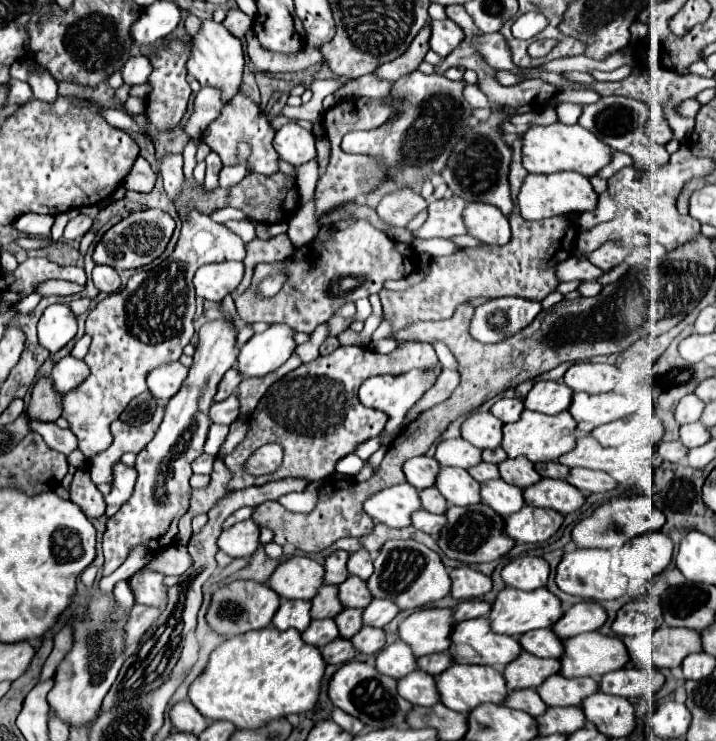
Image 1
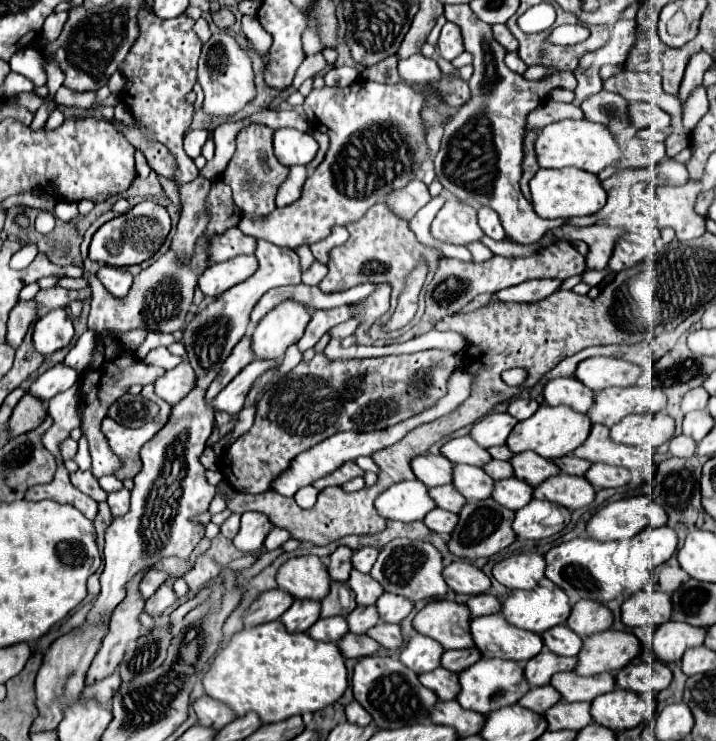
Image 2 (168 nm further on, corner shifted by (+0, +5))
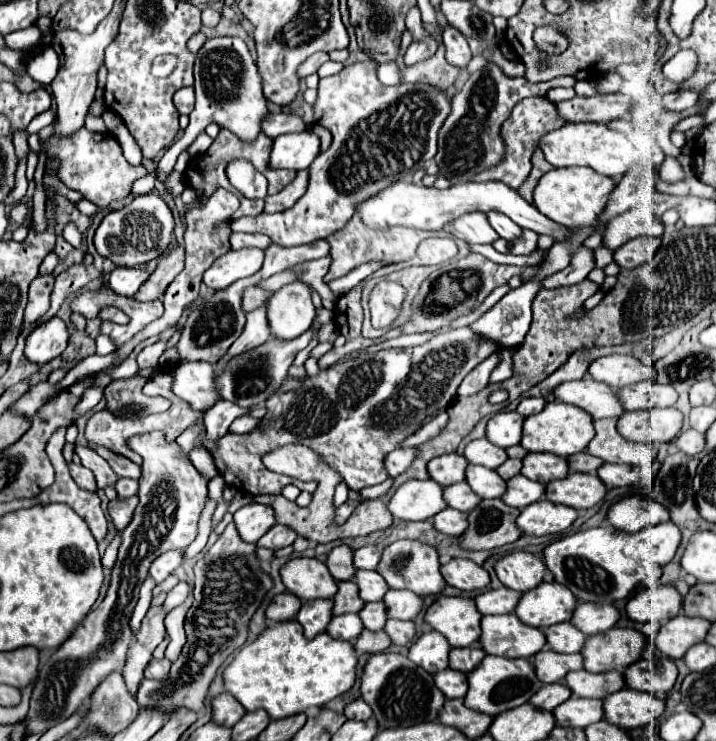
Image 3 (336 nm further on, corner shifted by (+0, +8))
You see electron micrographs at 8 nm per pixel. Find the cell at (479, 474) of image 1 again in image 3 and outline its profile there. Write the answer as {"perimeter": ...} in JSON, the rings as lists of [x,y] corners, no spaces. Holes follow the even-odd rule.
{"perimeter":[[[508,458],[496,472],[498,472],[504,480],[510,480],[510,478],[514,478],[516,474],[520,474],[520,470],[522,470],[522,460],[512,460],[512,458]]]}

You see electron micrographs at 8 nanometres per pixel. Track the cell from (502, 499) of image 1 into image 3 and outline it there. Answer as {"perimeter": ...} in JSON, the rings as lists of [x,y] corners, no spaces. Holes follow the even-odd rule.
{"perimeter":[[[518,474],[512,480],[508,480],[508,490],[502,496],[502,500],[508,506],[514,506],[514,508],[522,510],[522,508],[538,502],[542,498],[542,494],[544,494],[544,484],[528,480],[526,476]]]}

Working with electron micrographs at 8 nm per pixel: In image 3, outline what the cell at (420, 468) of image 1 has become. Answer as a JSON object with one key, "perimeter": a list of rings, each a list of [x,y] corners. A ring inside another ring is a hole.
{"perimeter":[[[446,454],[438,456],[428,464],[428,474],[432,480],[436,480],[440,486],[450,486],[456,482],[466,480],[466,466],[468,460],[460,454]]]}

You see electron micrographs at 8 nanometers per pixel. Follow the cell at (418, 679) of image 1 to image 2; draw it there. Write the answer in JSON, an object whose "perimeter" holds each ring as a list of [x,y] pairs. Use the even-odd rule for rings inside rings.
{"perimeter":[[[438,667],[430,673],[422,673],[422,675],[418,675],[418,679],[424,687],[432,689],[438,695],[438,699],[442,699],[442,701],[456,699],[456,695],[458,695],[458,675],[450,673],[444,667]]]}

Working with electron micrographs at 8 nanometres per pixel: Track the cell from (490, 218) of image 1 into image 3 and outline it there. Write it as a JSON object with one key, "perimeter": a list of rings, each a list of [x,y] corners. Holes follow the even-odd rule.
{"perimeter":[[[488,212],[486,216],[488,216],[490,224],[494,226],[494,230],[500,234],[500,238],[504,238],[504,240],[514,240],[514,238],[522,236],[522,228],[520,228],[516,222],[512,222],[506,214]]]}

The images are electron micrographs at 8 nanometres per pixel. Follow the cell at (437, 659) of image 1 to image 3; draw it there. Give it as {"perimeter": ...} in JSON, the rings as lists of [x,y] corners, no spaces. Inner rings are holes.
{"perimeter":[[[480,646],[452,648],[452,652],[450,652],[450,668],[468,674],[478,666],[478,662],[482,662],[484,656],[486,656],[486,652]]]}

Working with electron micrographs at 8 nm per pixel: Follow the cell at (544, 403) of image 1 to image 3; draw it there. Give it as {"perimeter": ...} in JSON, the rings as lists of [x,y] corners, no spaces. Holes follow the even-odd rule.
{"perimeter":[[[590,376],[560,384],[556,388],[556,400],[586,410],[594,420],[620,418],[624,414],[624,408],[614,390],[604,382],[592,380]]]}

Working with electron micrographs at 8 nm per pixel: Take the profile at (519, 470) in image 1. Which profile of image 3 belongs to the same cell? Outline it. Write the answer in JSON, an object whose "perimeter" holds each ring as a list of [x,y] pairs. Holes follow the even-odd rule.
{"perimeter":[[[546,452],[528,454],[524,458],[522,474],[530,480],[548,484],[552,480],[568,476],[568,462],[562,456],[556,456],[556,454],[546,454]]]}

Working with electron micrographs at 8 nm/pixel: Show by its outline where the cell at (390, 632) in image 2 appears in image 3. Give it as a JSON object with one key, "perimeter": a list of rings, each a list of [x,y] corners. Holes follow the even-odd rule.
{"perimeter":[[[388,618],[384,630],[386,630],[386,634],[390,636],[390,640],[392,640],[396,646],[406,646],[406,644],[412,642],[414,636],[416,636],[416,626],[414,626],[414,622],[404,622],[404,620],[394,620],[394,618]]]}

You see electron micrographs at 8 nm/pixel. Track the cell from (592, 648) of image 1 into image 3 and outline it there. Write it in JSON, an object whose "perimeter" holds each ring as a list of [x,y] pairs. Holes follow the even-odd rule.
{"perimeter":[[[610,628],[602,634],[586,638],[582,648],[584,668],[588,672],[610,672],[626,670],[642,658],[646,648],[646,636],[632,628]]]}

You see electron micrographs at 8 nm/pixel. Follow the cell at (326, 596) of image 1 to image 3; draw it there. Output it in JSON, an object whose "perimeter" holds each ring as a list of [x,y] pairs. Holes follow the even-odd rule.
{"perimeter":[[[352,580],[338,582],[338,594],[334,596],[334,616],[360,612],[362,606],[364,606],[364,600],[358,596],[358,586]]]}

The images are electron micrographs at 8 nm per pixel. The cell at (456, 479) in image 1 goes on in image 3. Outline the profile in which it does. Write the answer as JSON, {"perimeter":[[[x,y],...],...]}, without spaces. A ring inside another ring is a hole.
{"perimeter":[[[470,464],[466,468],[466,482],[476,494],[480,494],[480,498],[502,498],[506,492],[506,482],[494,470],[484,466]]]}

